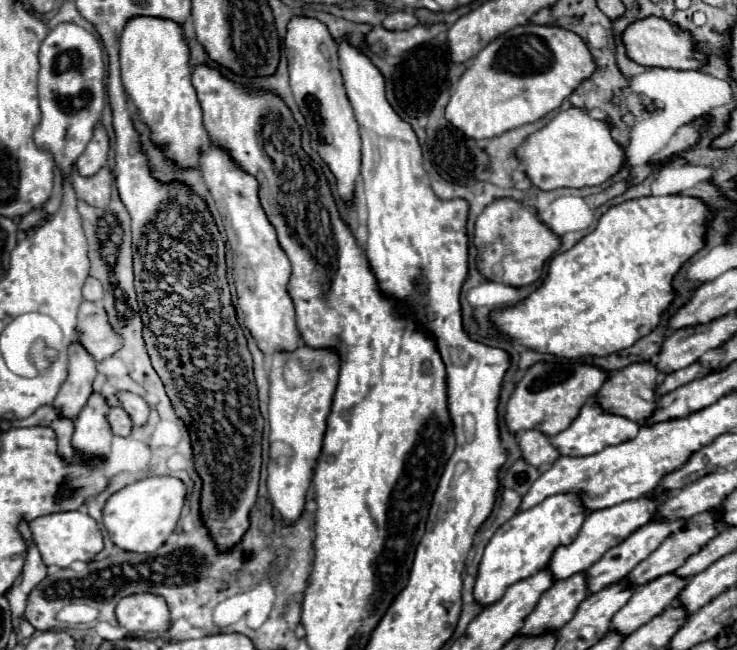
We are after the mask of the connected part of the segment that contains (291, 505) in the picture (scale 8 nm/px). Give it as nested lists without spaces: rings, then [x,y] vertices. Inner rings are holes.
[[[302,345],[292,355],[276,353],[272,357],[270,403],[268,403],[270,463],[268,463],[266,485],[268,485],[270,505],[278,511],[278,517],[286,525],[294,525],[304,511],[306,493],[326,433],[326,417],[330,415],[338,369],[340,369],[338,355],[328,349],[308,349]],[[290,359],[300,367],[302,383],[298,383],[298,387],[294,387],[294,379],[292,381],[286,379],[286,369]]]

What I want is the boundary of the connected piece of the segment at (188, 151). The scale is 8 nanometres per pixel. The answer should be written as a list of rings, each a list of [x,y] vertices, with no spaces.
[[[130,19],[120,37],[122,85],[134,103],[140,121],[150,127],[150,139],[164,149],[166,159],[178,167],[198,167],[198,159],[208,151],[208,133],[204,131],[200,103],[190,81],[188,45],[184,31],[170,19]]]

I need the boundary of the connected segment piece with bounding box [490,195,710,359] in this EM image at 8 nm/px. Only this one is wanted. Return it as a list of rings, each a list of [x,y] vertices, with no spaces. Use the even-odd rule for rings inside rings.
[[[666,195],[640,197],[610,207],[598,221],[596,229],[578,241],[572,249],[552,257],[548,275],[542,285],[514,307],[496,309],[490,321],[496,331],[526,349],[548,353],[562,359],[606,357],[620,349],[632,347],[640,337],[658,327],[662,311],[674,301],[672,277],[700,247],[710,219],[706,205],[694,197]]]

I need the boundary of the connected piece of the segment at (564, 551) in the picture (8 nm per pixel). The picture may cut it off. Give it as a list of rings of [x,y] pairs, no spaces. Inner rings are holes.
[[[640,497],[640,499],[624,501],[624,503],[618,503],[616,507],[608,507],[604,511],[594,511],[592,515],[588,515],[584,519],[582,529],[578,531],[576,539],[568,545],[560,545],[554,549],[552,559],[548,563],[552,579],[562,581],[562,579],[568,579],[576,573],[584,573],[588,567],[592,567],[592,563],[596,563],[596,559],[600,559],[600,555],[604,555],[604,551],[608,551],[608,547],[622,543],[632,531],[636,531],[636,527],[642,527],[644,523],[652,521],[656,507],[658,507],[656,499]]]

